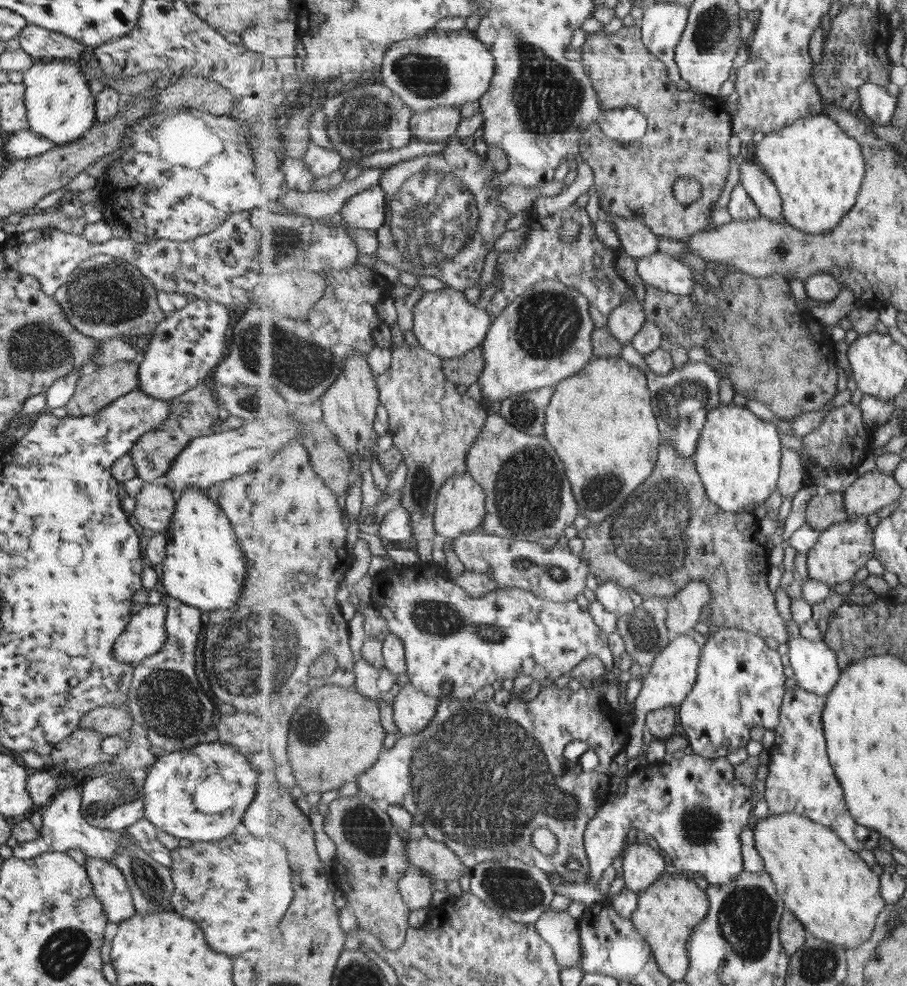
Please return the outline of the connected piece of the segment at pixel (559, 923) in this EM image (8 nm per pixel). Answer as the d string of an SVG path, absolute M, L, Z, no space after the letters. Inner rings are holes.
M547 909L535 923L539 934L553 947L562 968L582 966L580 921L567 911Z

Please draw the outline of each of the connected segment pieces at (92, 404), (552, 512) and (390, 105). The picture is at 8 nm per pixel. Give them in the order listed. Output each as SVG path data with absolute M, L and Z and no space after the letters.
M115 361L110 365L97 367L95 372L87 376L80 376L76 381L73 394L65 403L66 414L72 417L82 417L97 412L116 398L135 389L138 386L137 369L138 361Z
M491 412L468 454L468 472L484 487L486 509L481 531L533 542L549 537L562 540L563 532L580 514L565 466L545 434L532 435Z
M361 79L355 89L330 99L321 108L327 118L329 138L347 164L364 162L370 155L385 153L391 148L403 148L413 137L410 122L414 113L383 82Z

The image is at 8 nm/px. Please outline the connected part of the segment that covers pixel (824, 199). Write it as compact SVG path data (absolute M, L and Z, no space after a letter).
M824 113L801 118L792 126L770 133L749 149L751 156L777 185L784 202L784 217L789 225L813 235L821 235L837 229L843 218L856 205L866 177L866 162L861 143L851 138L843 128Z

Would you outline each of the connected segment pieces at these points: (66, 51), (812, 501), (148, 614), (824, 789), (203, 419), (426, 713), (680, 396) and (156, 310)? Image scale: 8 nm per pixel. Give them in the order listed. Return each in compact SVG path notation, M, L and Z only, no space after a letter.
M26 24L18 34L17 40L19 41L19 49L29 54L33 61L50 61L57 59L75 62L84 52L84 46L76 40L73 40L64 34L59 34L58 32L53 32L35 25Z
M816 492L807 501L805 519L815 530L823 532L830 526L851 519L846 510L844 493Z
M162 600L159 604L146 604L137 614L131 615L113 644L113 657L119 662L132 664L134 668L145 657L161 650L166 640L165 612L167 607Z
M797 685L787 690L779 726L773 745L769 748L770 763L765 780L765 790L760 796L767 802L768 814L797 813L827 825L835 831L853 851L879 847L881 833L863 826L853 818L846 801L844 788L837 778L828 753L824 731L823 714L827 698L800 688Z
M207 380L199 382L179 397L171 399L168 417L163 424L141 434L128 452L137 478L141 478L144 483L150 483L151 481L156 482L161 476L164 476L174 458L192 438L209 435L213 432L212 425L215 425L219 419L217 417L218 407L213 388Z
M410 682L402 686L394 702L394 718L401 734L420 733L427 725L430 725L439 714L440 699L428 695L425 691L413 686Z
M699 362L674 369L669 375L657 375L647 367L645 374L649 374L649 388L653 390L653 410L657 414L662 438L674 444L682 458L694 456L700 434L704 433L708 414L721 404L717 372L706 363Z
M97 253L80 262L69 274L67 280L57 287L51 296L63 311L71 326L83 336L90 336L94 342L106 342L113 337L128 337L137 333L151 332L161 320L164 312L158 307L156 290L152 284L138 272L137 268L120 258Z

